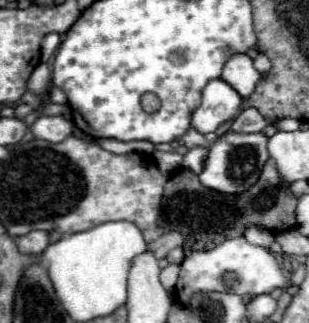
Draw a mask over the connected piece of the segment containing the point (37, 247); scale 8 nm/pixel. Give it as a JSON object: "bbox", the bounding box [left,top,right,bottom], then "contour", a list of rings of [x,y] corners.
{"bbox":[17,230,49,254],"contour":[[[33,230],[33,232],[25,234],[25,236],[19,236],[17,246],[25,254],[41,254],[49,246],[49,232]]]}

